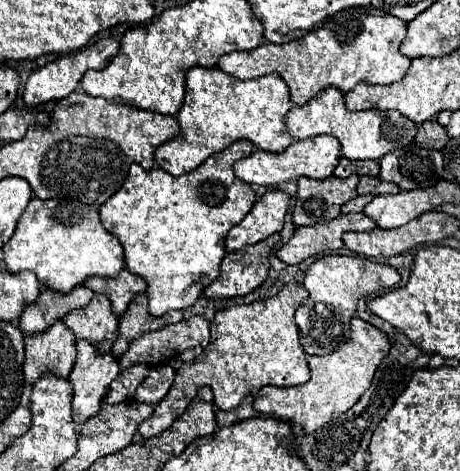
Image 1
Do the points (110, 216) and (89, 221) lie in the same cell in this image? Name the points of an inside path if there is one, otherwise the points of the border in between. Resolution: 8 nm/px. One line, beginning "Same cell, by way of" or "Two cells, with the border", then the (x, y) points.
Two cells, with the border (98, 209), (103, 226), (109, 232), (111, 232), (113, 236), (116, 236), (123, 245), (126, 269)

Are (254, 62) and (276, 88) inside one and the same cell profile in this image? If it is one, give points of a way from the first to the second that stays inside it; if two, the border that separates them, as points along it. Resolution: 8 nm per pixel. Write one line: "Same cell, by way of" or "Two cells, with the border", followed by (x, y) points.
Two cells, with the border (217, 66), (223, 72), (239, 80), (252, 80), (272, 73), (279, 74), (289, 87), (290, 99), (294, 105)

